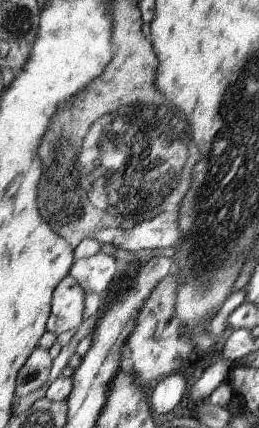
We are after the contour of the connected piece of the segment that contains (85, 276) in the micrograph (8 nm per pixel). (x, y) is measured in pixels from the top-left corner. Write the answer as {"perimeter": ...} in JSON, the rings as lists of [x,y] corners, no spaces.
{"perimeter":[[[100,252],[92,258],[78,260],[70,275],[78,279],[85,291],[93,291],[102,296],[112,285],[112,279],[116,277],[119,267],[120,262],[115,257]]]}

